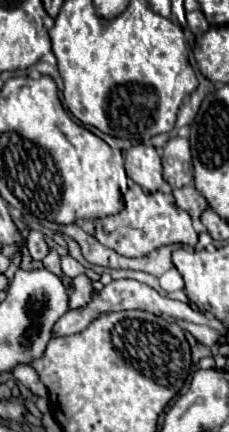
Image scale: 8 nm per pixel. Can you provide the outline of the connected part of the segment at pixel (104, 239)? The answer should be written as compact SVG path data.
M130 182L128 192L124 194L124 210L116 216L106 216L96 220L96 240L106 248L116 250L122 256L138 258L166 244L196 246L198 234L192 228L188 212L176 206L172 194L162 194L162 192L144 194L138 184Z

